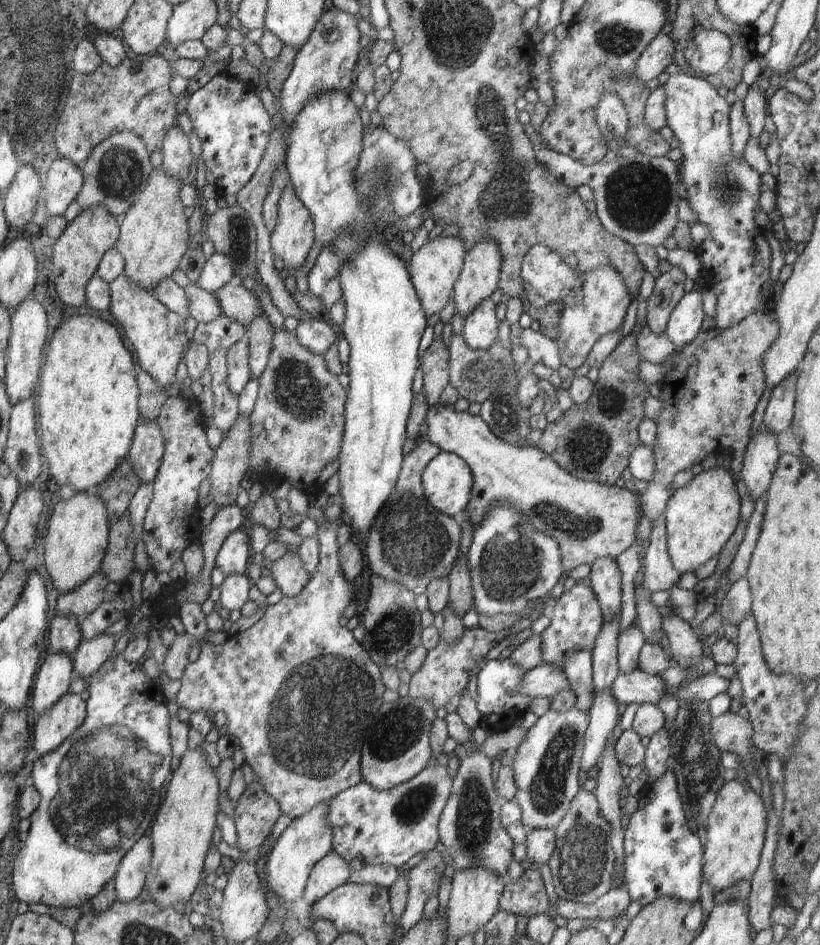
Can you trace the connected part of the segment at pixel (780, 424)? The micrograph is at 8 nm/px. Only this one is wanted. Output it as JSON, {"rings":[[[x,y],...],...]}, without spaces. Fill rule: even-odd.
{"rings":[[[794,372],[785,376],[773,388],[764,413],[762,427],[777,435],[789,428],[793,421],[797,374],[798,372]]]}

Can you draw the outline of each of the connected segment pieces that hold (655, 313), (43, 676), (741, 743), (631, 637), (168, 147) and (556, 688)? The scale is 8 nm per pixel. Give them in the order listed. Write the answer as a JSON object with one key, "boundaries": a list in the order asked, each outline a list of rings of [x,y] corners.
{"boundaries":[[[[674,266],[669,272],[662,273],[652,281],[651,293],[647,298],[647,325],[654,334],[665,332],[669,314],[684,296],[686,275]]],[[[47,652],[36,674],[32,704],[33,710],[47,711],[63,694],[68,692],[74,673],[73,656]]],[[[732,710],[711,720],[712,742],[723,752],[736,753],[740,761],[748,768],[749,782],[759,790],[756,766],[750,766],[750,746],[752,744],[752,726],[749,719]]],[[[638,625],[625,628],[617,640],[617,661],[620,673],[629,673],[638,668],[639,654],[646,642]]],[[[176,124],[170,127],[162,143],[163,168],[180,182],[187,182],[190,166],[195,162],[187,134]]],[[[544,662],[525,672],[519,689],[522,694],[533,699],[536,697],[551,699],[562,691],[574,693],[563,670],[557,668],[555,664]]]]}

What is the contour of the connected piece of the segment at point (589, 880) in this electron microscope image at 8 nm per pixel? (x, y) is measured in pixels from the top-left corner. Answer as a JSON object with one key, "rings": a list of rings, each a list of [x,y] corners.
{"rings":[[[582,788],[571,800],[570,806],[555,828],[555,849],[548,868],[558,898],[589,905],[606,894],[612,886],[615,870],[615,852],[611,845],[612,827],[603,817],[597,798]]]}

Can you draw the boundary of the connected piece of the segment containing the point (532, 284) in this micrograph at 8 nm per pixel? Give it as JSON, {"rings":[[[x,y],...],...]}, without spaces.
{"rings":[[[543,244],[532,246],[523,256],[521,277],[527,299],[535,307],[562,303],[557,347],[561,364],[572,370],[584,364],[590,349],[604,336],[618,330],[631,303],[622,275],[610,265],[578,272],[569,267],[557,252]]]}

